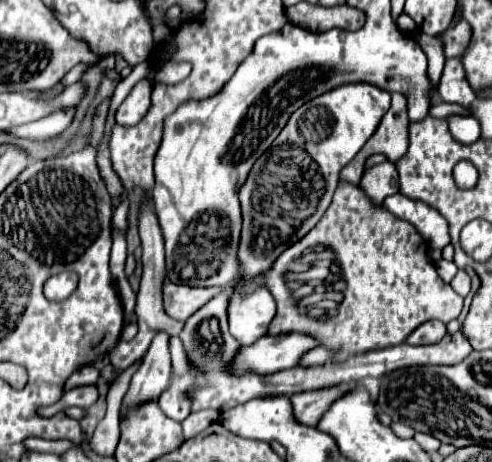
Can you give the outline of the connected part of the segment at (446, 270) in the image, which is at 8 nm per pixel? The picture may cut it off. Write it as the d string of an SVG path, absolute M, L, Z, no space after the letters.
M441 259L441 261L437 263L437 273L439 273L439 277L441 277L443 281L451 283L451 279L453 279L455 273L457 273L457 267L455 267L453 261L445 261L445 259Z

